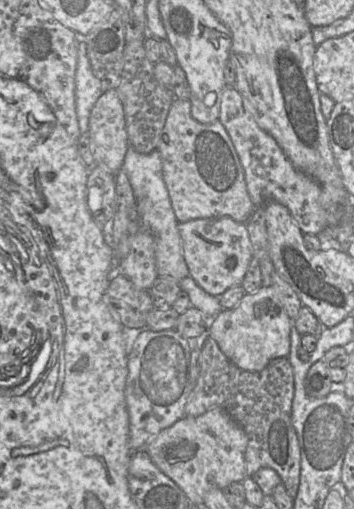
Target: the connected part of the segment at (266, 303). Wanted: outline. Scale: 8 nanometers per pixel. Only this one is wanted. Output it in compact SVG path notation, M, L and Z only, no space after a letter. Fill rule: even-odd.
M273 286L260 287L253 293L245 293L241 301L231 309L222 309L209 328L211 336L223 354L237 367L246 371L261 371L275 358L288 357L290 352L291 319Z

